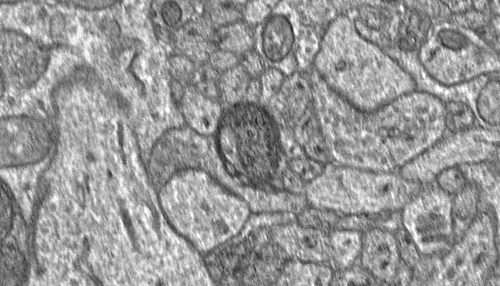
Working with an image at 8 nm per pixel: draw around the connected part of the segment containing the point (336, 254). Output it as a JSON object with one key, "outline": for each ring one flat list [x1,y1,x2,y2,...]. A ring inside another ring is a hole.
{"outline":[[333,229,328,235,332,248,331,265,335,270,345,270,358,263,362,249,362,233]]}

